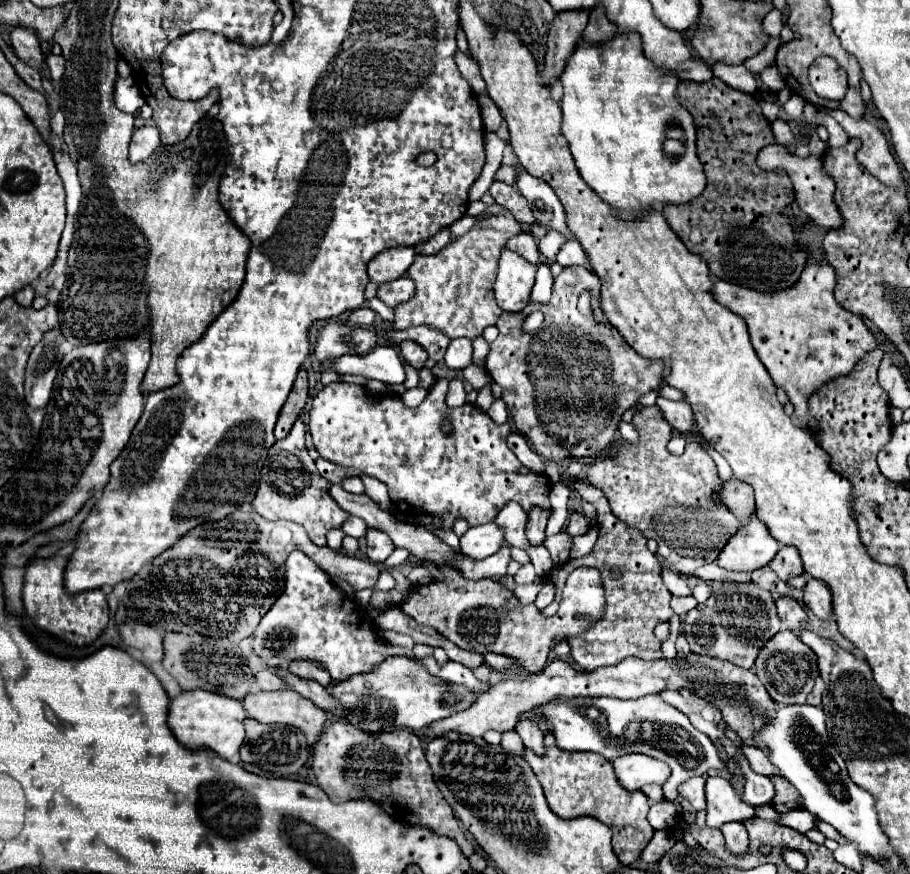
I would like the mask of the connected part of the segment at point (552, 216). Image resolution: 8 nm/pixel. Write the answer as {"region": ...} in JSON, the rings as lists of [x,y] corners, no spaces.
{"region":[[[523,172],[517,178],[517,186],[519,192],[529,200],[537,224],[557,232],[567,230],[567,216],[563,212],[563,204],[545,180],[533,178],[531,174]]]}

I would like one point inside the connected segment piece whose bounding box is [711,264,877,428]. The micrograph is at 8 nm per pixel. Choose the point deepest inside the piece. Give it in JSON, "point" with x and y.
{"point":[804,338]}

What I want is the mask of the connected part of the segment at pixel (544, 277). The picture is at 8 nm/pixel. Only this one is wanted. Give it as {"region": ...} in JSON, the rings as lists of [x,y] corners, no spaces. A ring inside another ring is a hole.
{"region":[[[541,262],[537,268],[537,278],[535,278],[535,286],[531,292],[531,302],[537,304],[545,304],[551,298],[551,288],[553,288],[553,274],[549,264]]]}

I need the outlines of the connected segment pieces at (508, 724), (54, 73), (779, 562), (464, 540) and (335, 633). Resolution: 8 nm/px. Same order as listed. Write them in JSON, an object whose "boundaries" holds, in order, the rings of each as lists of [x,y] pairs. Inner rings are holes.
{"boundaries":[[[[689,654],[675,658],[659,658],[659,660],[639,660],[625,658],[615,666],[597,668],[593,672],[579,672],[565,660],[553,660],[545,666],[545,670],[525,678],[525,680],[503,680],[495,684],[489,692],[479,696],[475,704],[463,712],[455,712],[455,716],[443,718],[431,724],[435,736],[445,732],[463,732],[469,736],[483,736],[487,730],[507,732],[515,728],[515,720],[523,712],[531,712],[531,708],[539,704],[549,704],[551,700],[571,700],[575,696],[615,696],[615,698],[641,698],[647,694],[657,694],[661,690],[681,690],[689,688],[697,696],[709,700],[723,712],[723,720],[733,728],[745,744],[753,744],[751,736],[755,728],[759,728],[765,716],[775,714],[775,704],[769,698],[767,690],[759,682],[753,670],[745,670],[735,666],[733,662],[719,660],[713,656]]],[[[49,54],[47,58],[47,66],[49,66],[49,74],[53,80],[61,80],[63,72],[65,72],[65,60],[63,56],[55,56],[55,54]]],[[[781,546],[769,566],[777,572],[781,580],[791,580],[803,574],[803,560],[799,560],[799,552],[793,546]]],[[[495,522],[471,526],[461,536],[461,552],[477,560],[495,554],[501,546],[505,546],[505,530],[499,528]]],[[[299,550],[291,552],[283,568],[285,588],[259,622],[253,640],[255,654],[267,666],[287,668],[291,660],[315,660],[329,670],[333,680],[345,680],[351,674],[371,670],[385,656],[413,656],[411,650],[397,648],[379,640],[373,622],[367,618],[367,612],[355,606],[353,598],[345,600],[331,578],[307,554]]]]}

